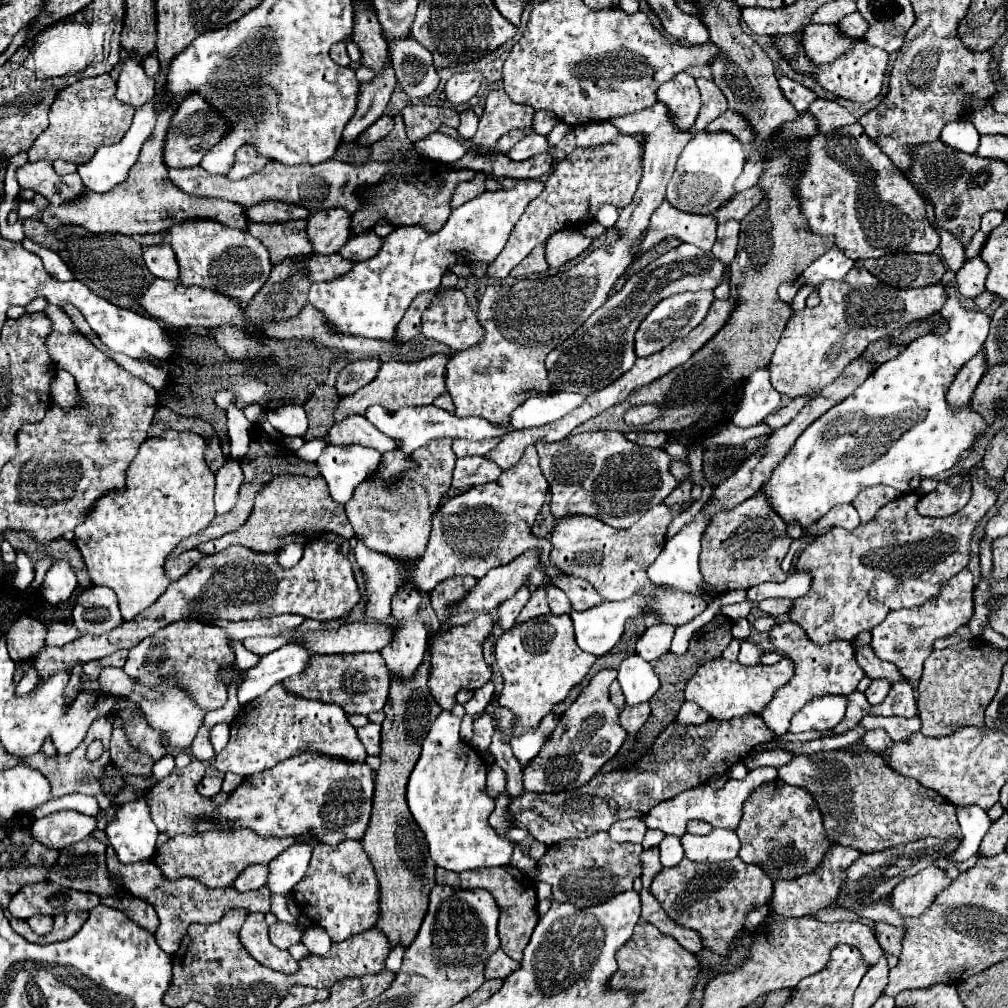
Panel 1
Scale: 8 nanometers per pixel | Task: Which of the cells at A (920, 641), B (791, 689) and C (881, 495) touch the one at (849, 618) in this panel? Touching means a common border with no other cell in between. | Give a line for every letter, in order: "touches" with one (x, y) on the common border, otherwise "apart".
A: touches (921, 605)
B: touches (818, 643)
C: touches (877, 511)

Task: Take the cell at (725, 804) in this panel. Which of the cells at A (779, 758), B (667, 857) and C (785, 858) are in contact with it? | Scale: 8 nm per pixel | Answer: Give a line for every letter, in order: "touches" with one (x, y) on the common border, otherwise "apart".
A: touches (763, 767)
B: touches (673, 833)
C: touches (748, 797)

